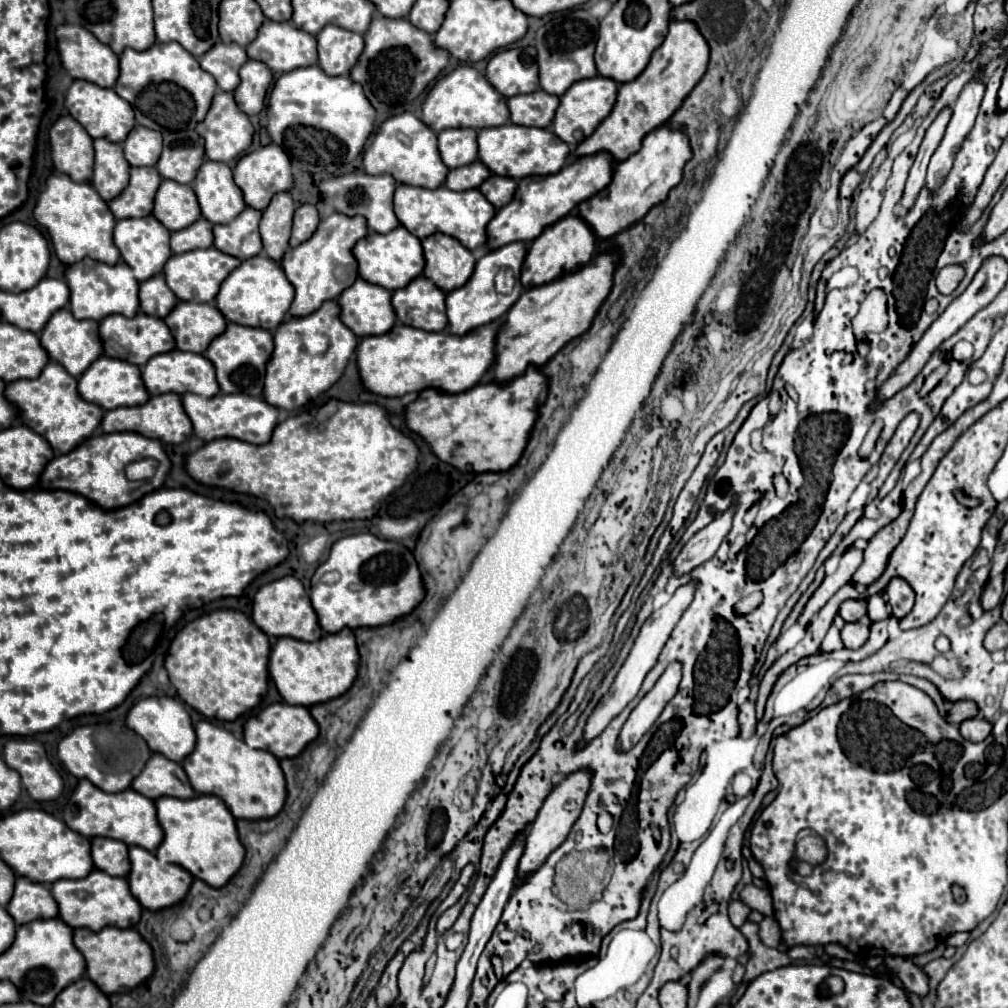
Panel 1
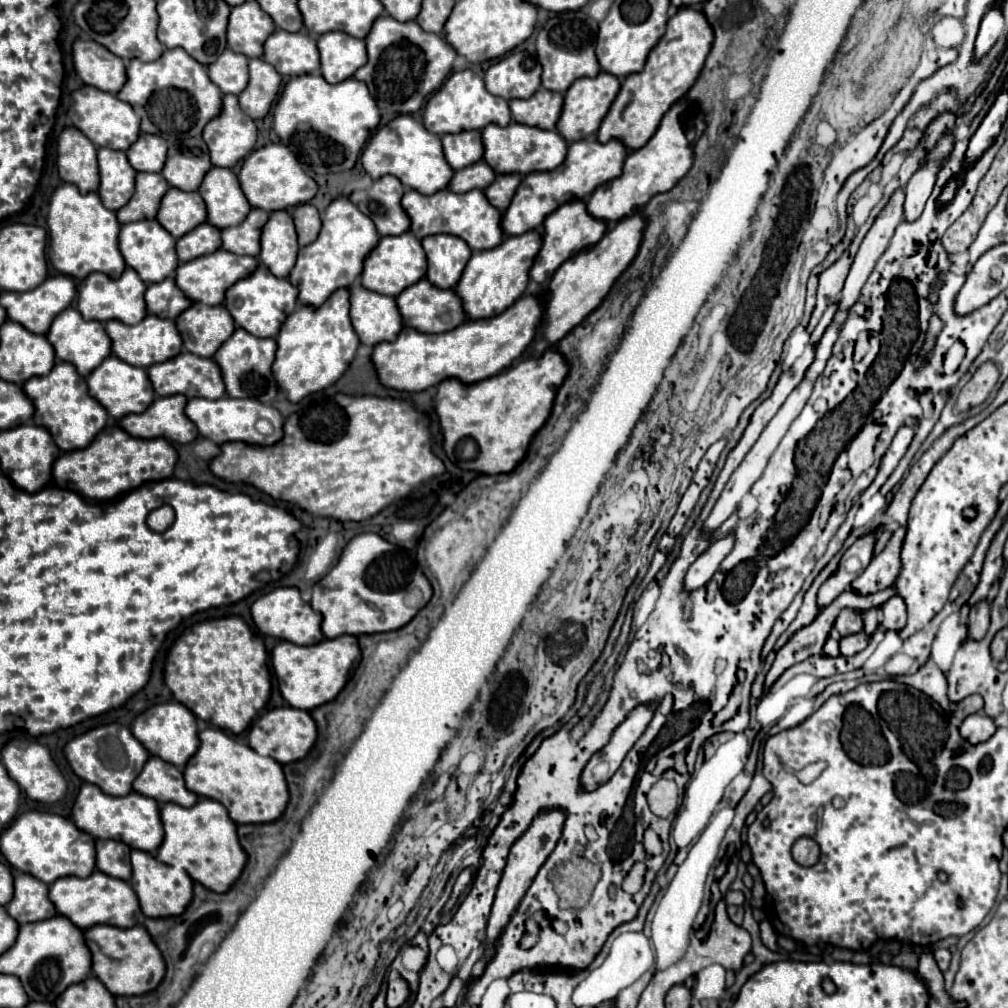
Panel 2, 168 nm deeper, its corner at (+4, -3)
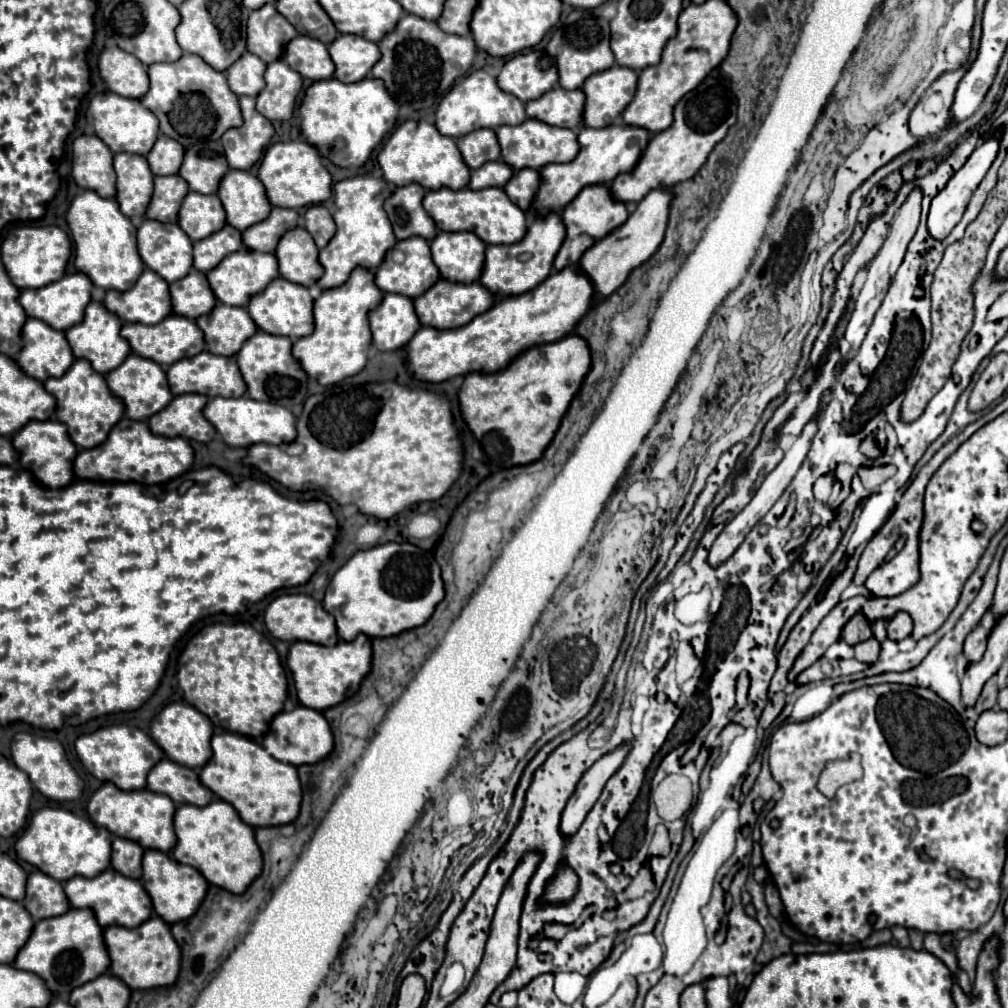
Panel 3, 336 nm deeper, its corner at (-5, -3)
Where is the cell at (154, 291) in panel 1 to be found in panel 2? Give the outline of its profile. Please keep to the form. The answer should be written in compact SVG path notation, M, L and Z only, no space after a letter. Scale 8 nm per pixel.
M175 276L151 284L145 292L145 300L149 314L155 314L159 318L171 318L171 320L175 320L183 310L191 306L191 300L175 284Z

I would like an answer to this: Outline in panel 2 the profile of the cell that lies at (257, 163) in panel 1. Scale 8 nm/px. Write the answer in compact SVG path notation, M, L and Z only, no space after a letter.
M281 142L267 144L267 146L251 152L241 166L239 182L241 182L241 188L243 188L249 204L253 208L261 208L261 210L267 210L267 212L285 210L289 206L305 204L319 190L317 182L303 172L295 154L291 154L291 150L287 150L287 146L283 146Z

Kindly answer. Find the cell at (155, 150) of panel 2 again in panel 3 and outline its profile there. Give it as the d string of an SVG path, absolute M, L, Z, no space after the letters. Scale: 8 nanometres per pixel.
M162 134L158 136L154 148L146 156L152 174L178 174L182 158L184 158L182 144Z

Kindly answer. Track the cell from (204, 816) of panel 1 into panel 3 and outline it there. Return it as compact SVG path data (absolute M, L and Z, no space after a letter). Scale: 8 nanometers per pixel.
M212 800L202 808L192 804L180 806L174 814L174 830L178 838L172 850L174 860L200 870L200 874L214 886L232 894L242 894L262 870L262 854L254 840L254 830L242 822L234 806L224 800Z

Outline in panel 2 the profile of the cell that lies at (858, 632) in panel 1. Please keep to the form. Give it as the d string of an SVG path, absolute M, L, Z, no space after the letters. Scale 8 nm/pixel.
M863 630L857 632L857 634L845 636L845 638L841 638L841 642L839 642L843 656L855 656L857 652L865 650L867 644L869 644L869 636L867 636Z

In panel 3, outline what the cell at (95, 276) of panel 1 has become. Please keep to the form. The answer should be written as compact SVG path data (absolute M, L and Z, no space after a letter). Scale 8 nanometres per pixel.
M146 268L130 290L108 290L104 306L122 322L156 324L172 312L168 282Z

